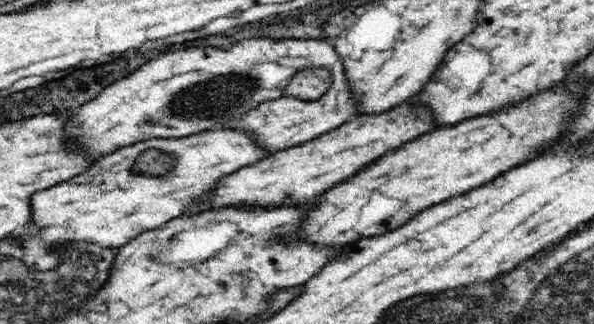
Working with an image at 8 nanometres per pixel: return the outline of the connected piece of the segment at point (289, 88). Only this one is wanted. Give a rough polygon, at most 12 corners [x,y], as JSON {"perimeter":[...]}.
{"perimeter":[[304,67],[286,86],[287,95],[305,101],[331,87],[331,73]]}

